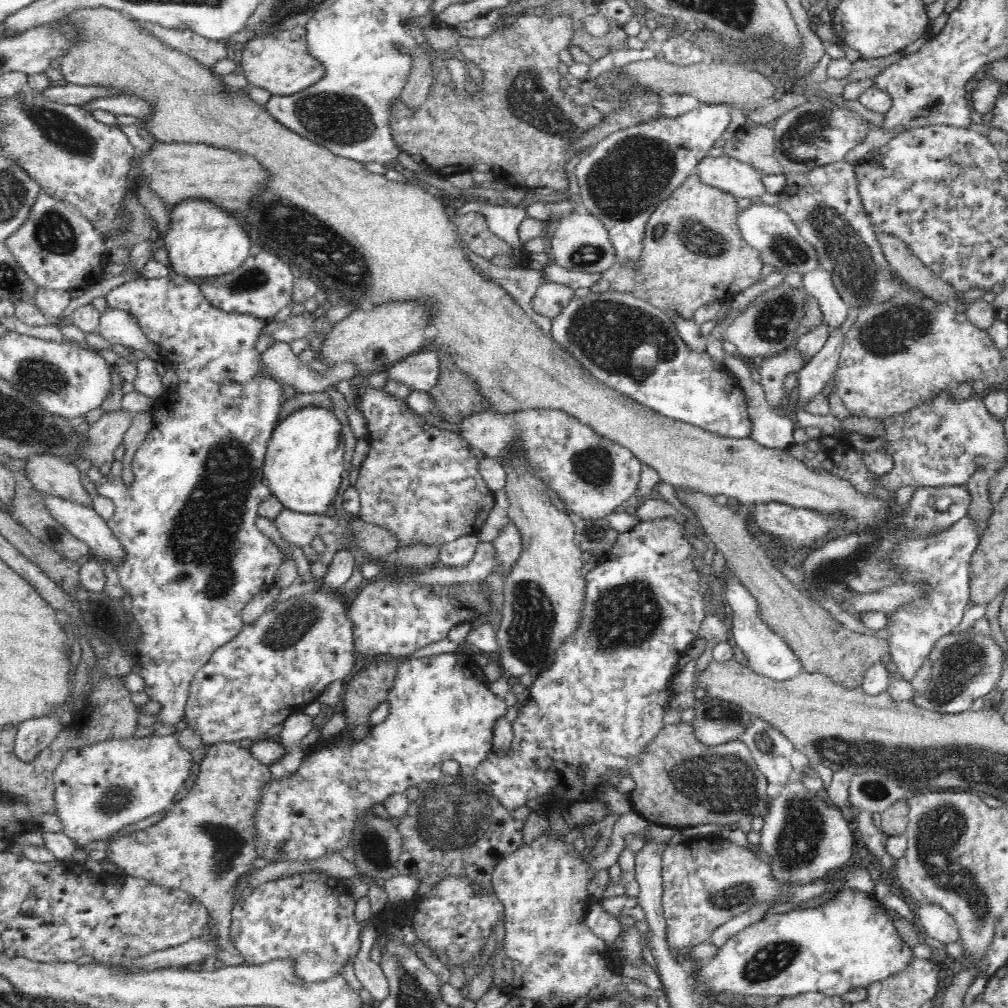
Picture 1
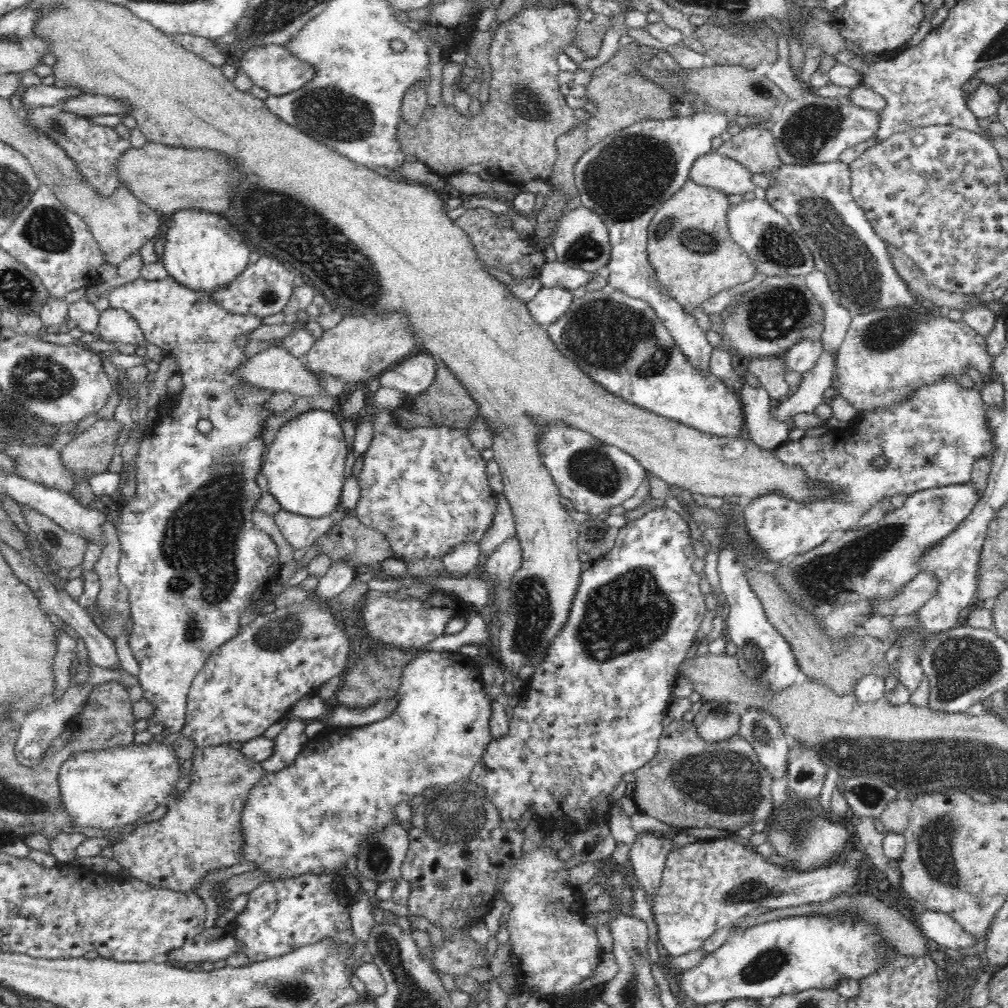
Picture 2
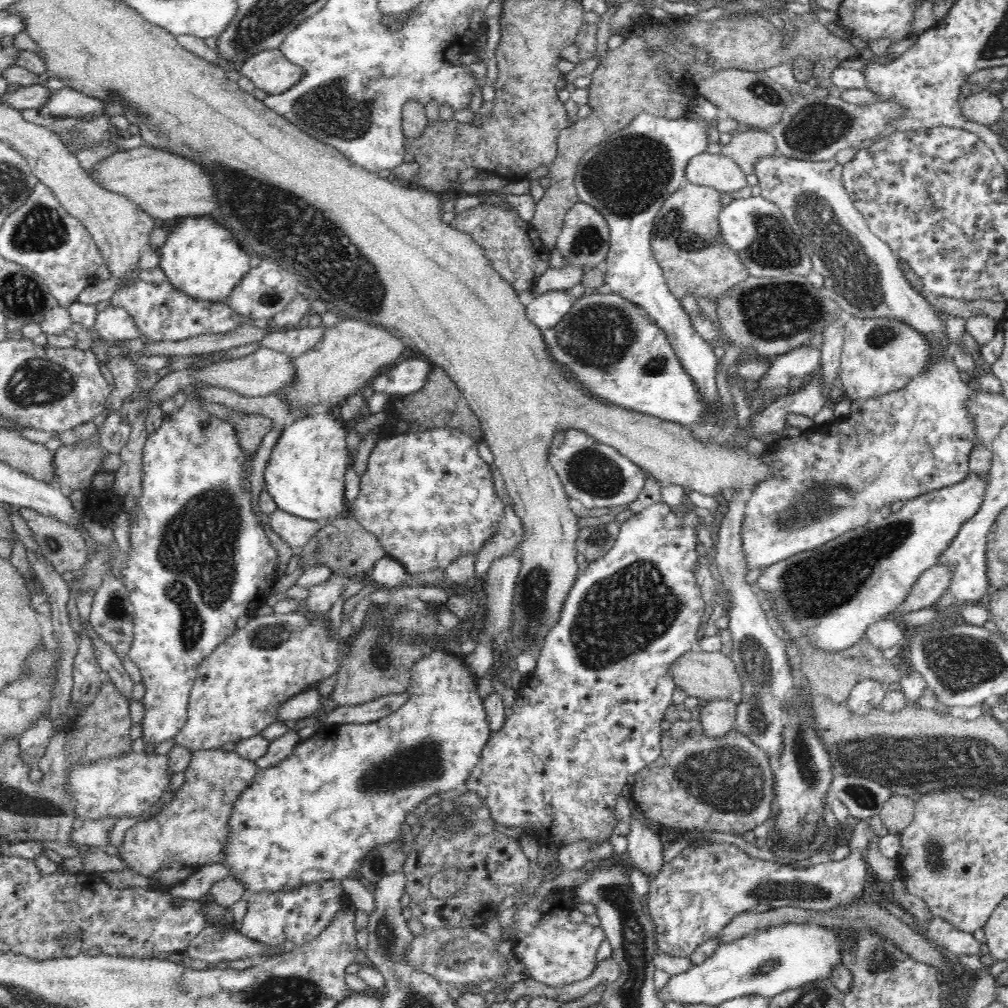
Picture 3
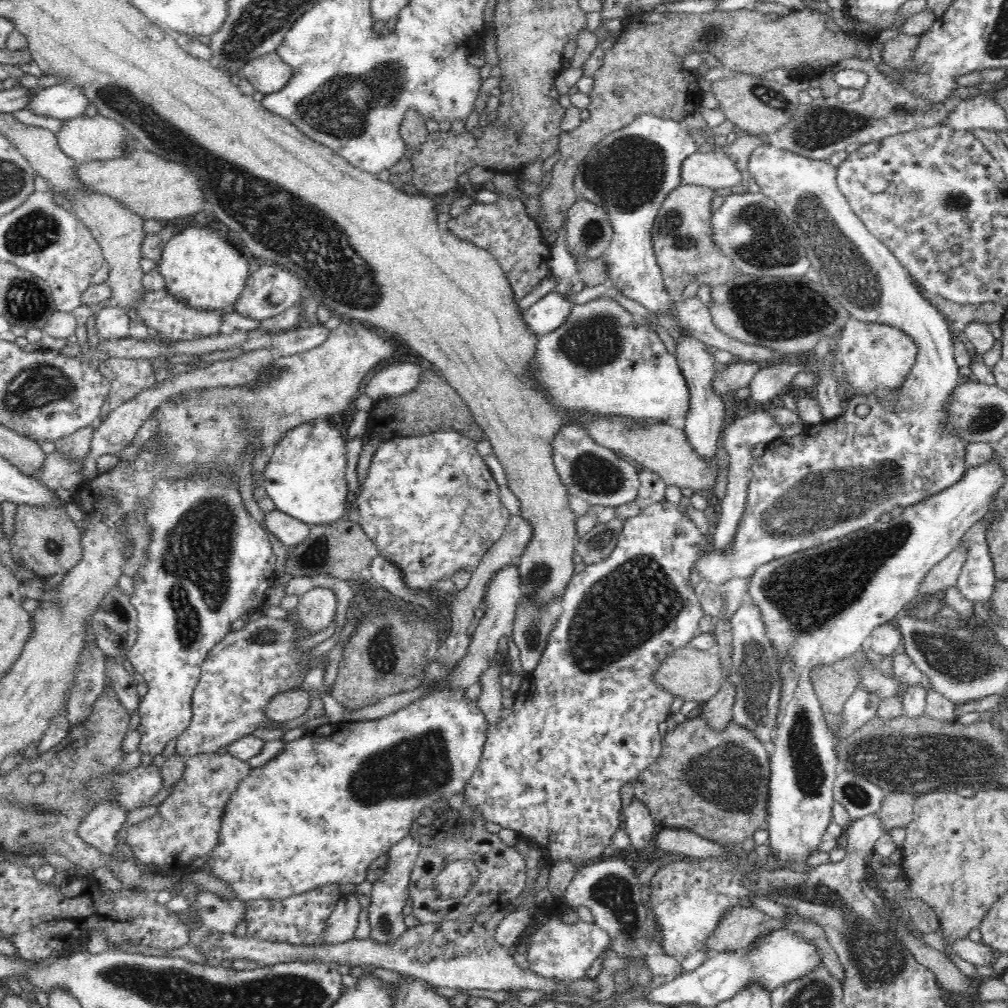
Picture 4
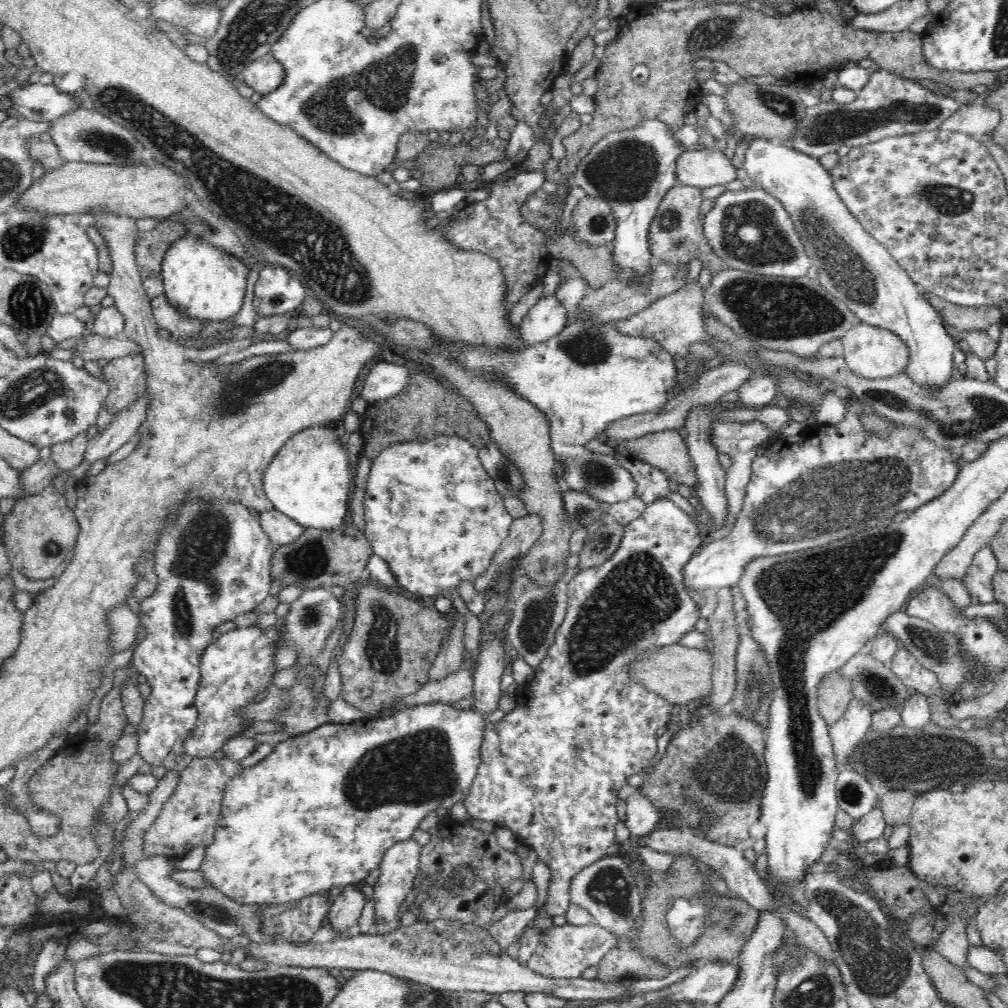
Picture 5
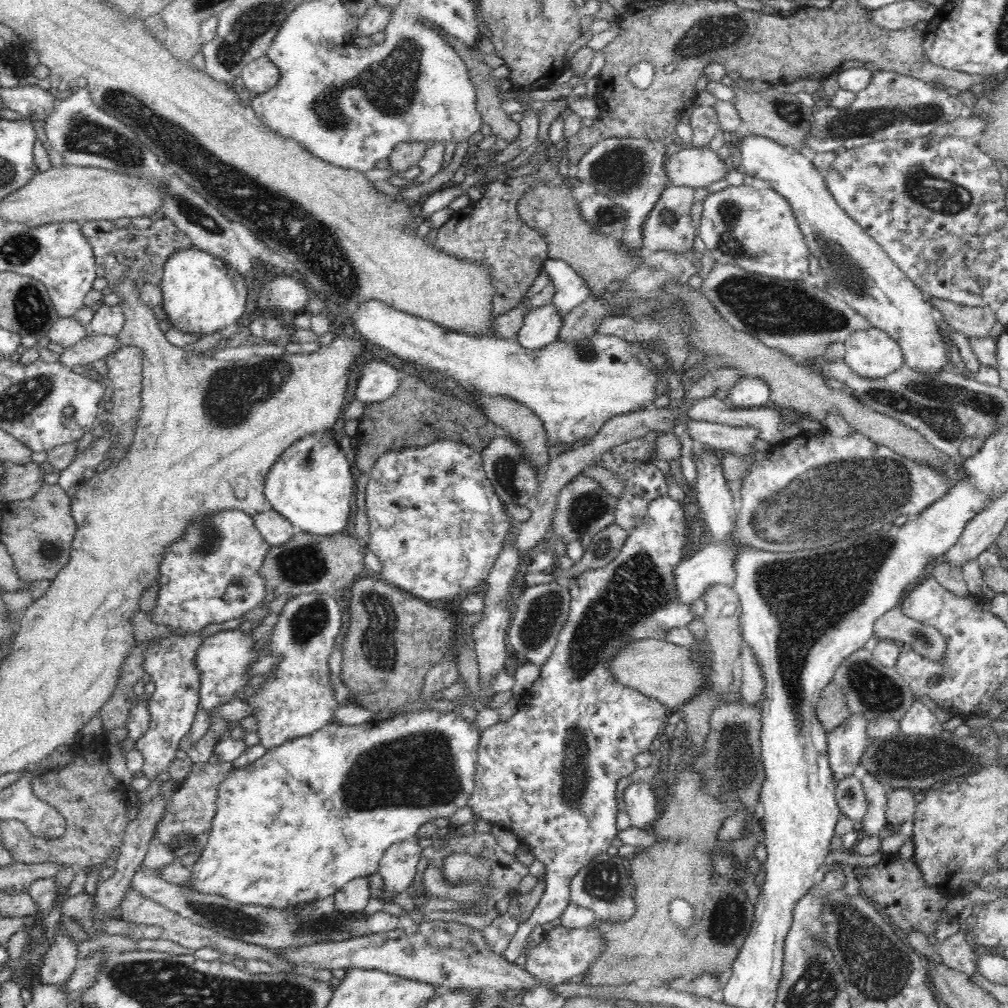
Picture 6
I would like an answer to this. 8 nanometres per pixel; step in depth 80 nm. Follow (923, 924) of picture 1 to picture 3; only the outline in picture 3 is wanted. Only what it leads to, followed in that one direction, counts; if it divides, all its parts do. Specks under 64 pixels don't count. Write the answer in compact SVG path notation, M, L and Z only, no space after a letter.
M940 917L930 919L928 924L928 934L932 936L934 942L942 945L950 952L964 956L978 956L981 958L985 954L985 947L974 939L972 933L963 933L955 930L948 922Z

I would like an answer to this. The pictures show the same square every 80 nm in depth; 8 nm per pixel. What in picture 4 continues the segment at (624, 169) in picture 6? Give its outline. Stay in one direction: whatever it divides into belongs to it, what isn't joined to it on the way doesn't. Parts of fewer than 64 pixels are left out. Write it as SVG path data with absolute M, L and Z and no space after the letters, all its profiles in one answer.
M646 114L632 124L606 135L585 156L578 165L573 186L582 192L582 198L601 204L608 211L613 237L606 253L609 268L608 283L624 296L646 307L648 311L665 312L672 306L669 291L666 290L663 274L652 244L652 229L662 202L676 186L682 184L680 166L682 160L697 151L694 139L686 131L688 126Z

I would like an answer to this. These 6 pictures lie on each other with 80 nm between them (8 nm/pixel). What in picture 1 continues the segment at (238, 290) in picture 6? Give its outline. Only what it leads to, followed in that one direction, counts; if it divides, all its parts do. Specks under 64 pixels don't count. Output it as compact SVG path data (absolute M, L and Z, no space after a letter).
M190 199L170 209L169 225L161 244L169 258L169 270L192 283L233 273L249 257L251 240L242 226L222 207L206 199Z

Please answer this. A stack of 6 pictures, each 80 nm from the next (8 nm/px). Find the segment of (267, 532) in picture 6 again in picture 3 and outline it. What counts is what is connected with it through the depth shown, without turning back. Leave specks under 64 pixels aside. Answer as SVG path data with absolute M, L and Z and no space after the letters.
M275 510L268 516L268 524L271 529L278 533L282 540L289 544L290 547L304 546L320 528L322 524L326 524L326 519L322 520L308 520L300 518L293 514L288 514L283 510Z

